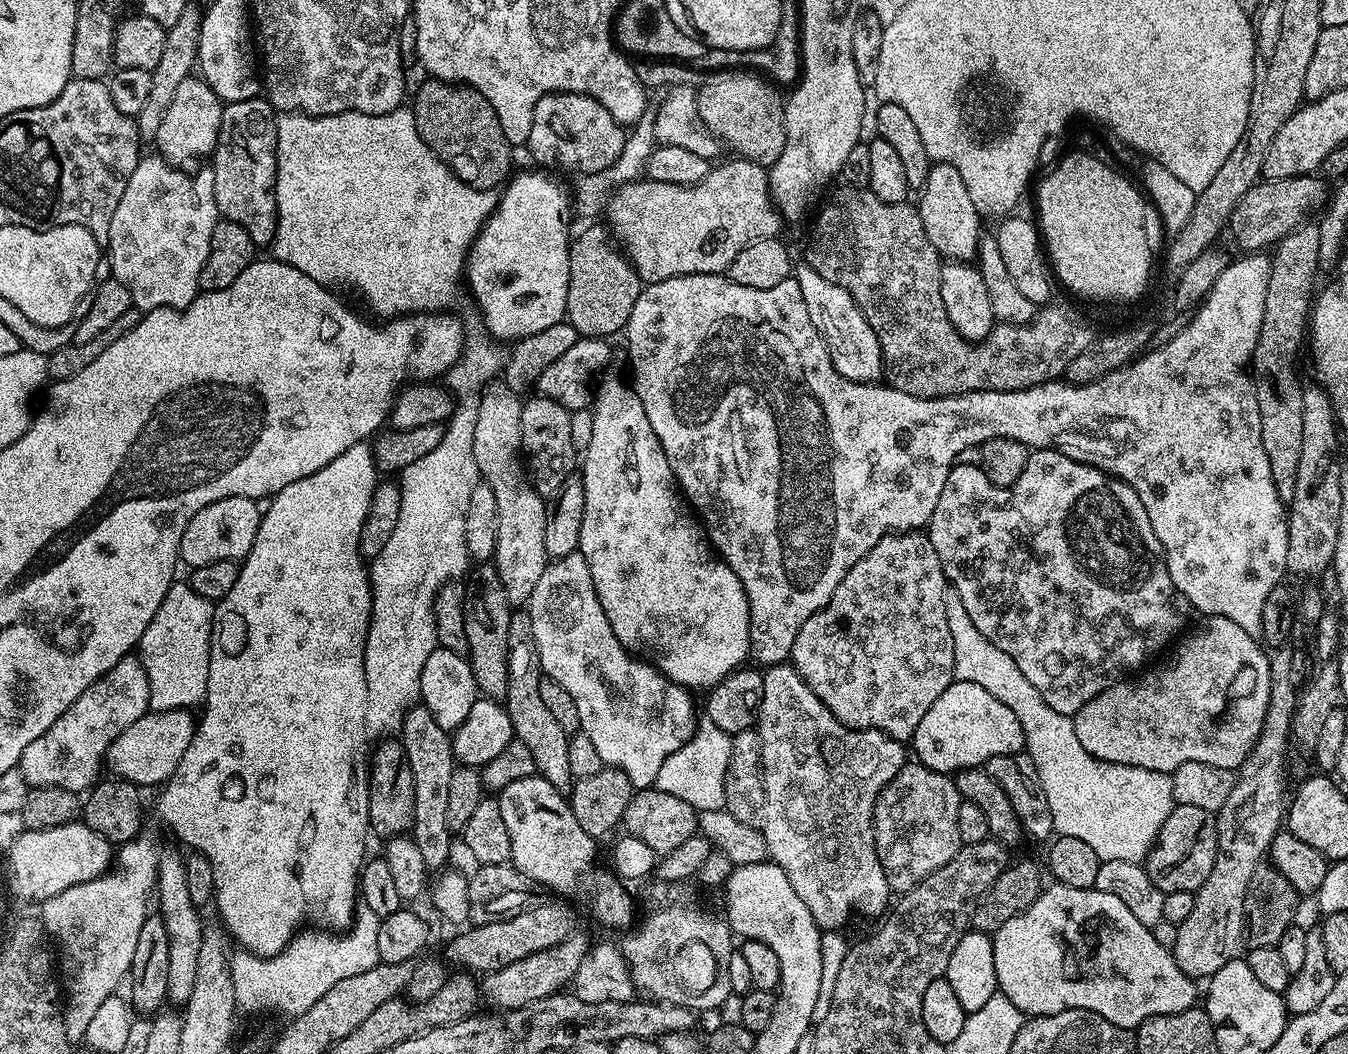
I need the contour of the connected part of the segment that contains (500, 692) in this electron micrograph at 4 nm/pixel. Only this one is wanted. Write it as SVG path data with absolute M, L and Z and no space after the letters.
M492 562L477 563L471 569L471 576L472 581L467 581L464 589L464 617L468 643L466 659L472 666L479 695L489 700L503 701L505 694L508 693L510 682L508 639L510 638L510 618L514 608L508 601L495 564Z

